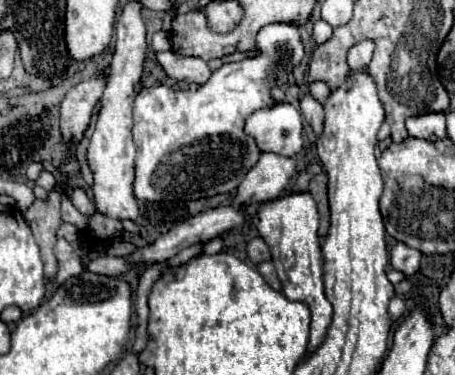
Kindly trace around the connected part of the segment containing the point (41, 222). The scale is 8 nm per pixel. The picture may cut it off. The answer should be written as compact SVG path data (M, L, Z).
M54 186L48 192L46 200L36 200L24 214L26 222L32 224L32 234L38 242L38 248L44 260L46 278L54 278L58 270L56 256L54 256L54 244L56 244L56 230L62 224L60 206L62 206L62 190Z

